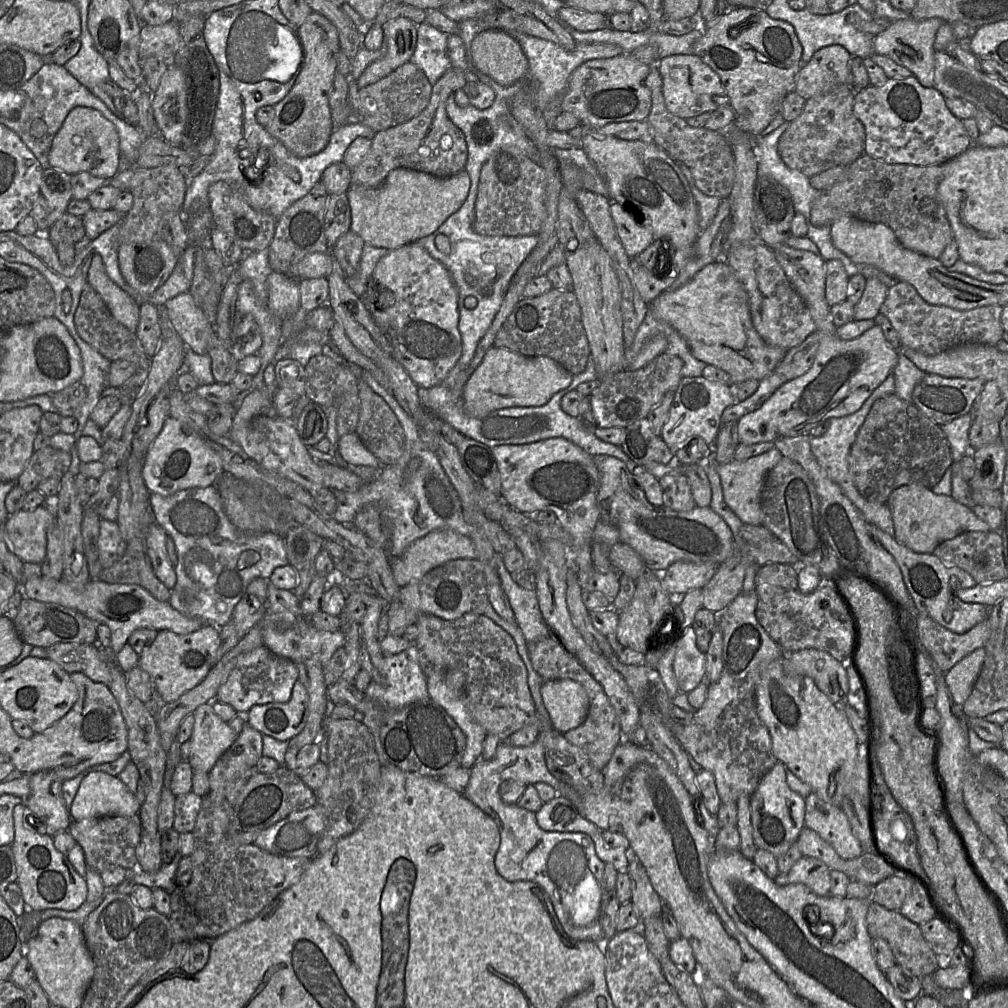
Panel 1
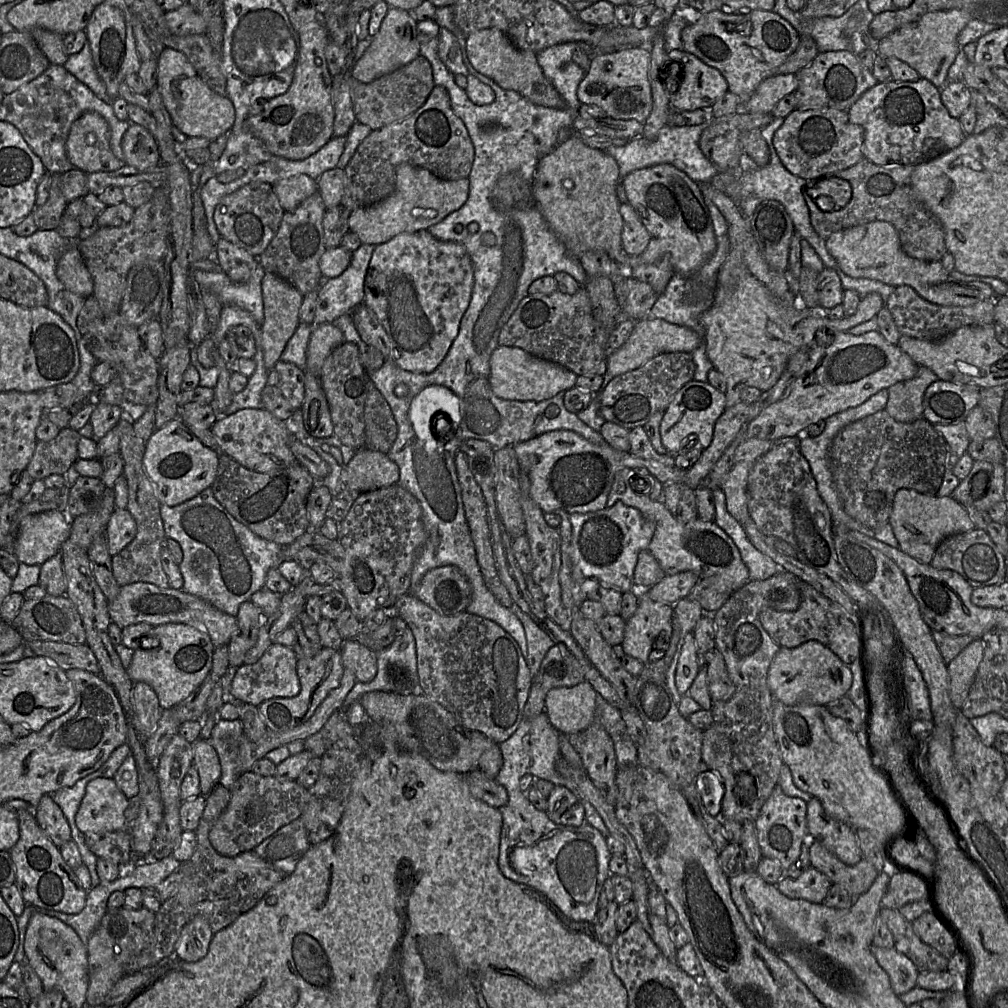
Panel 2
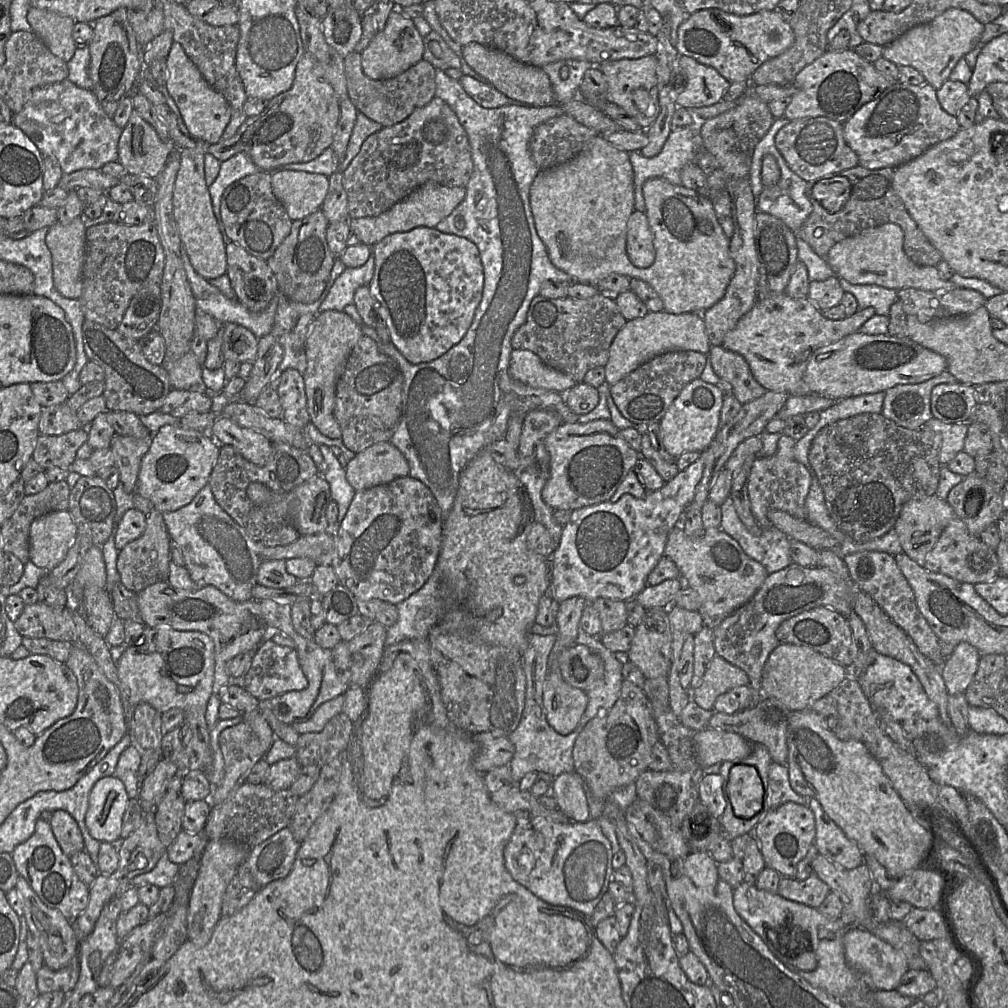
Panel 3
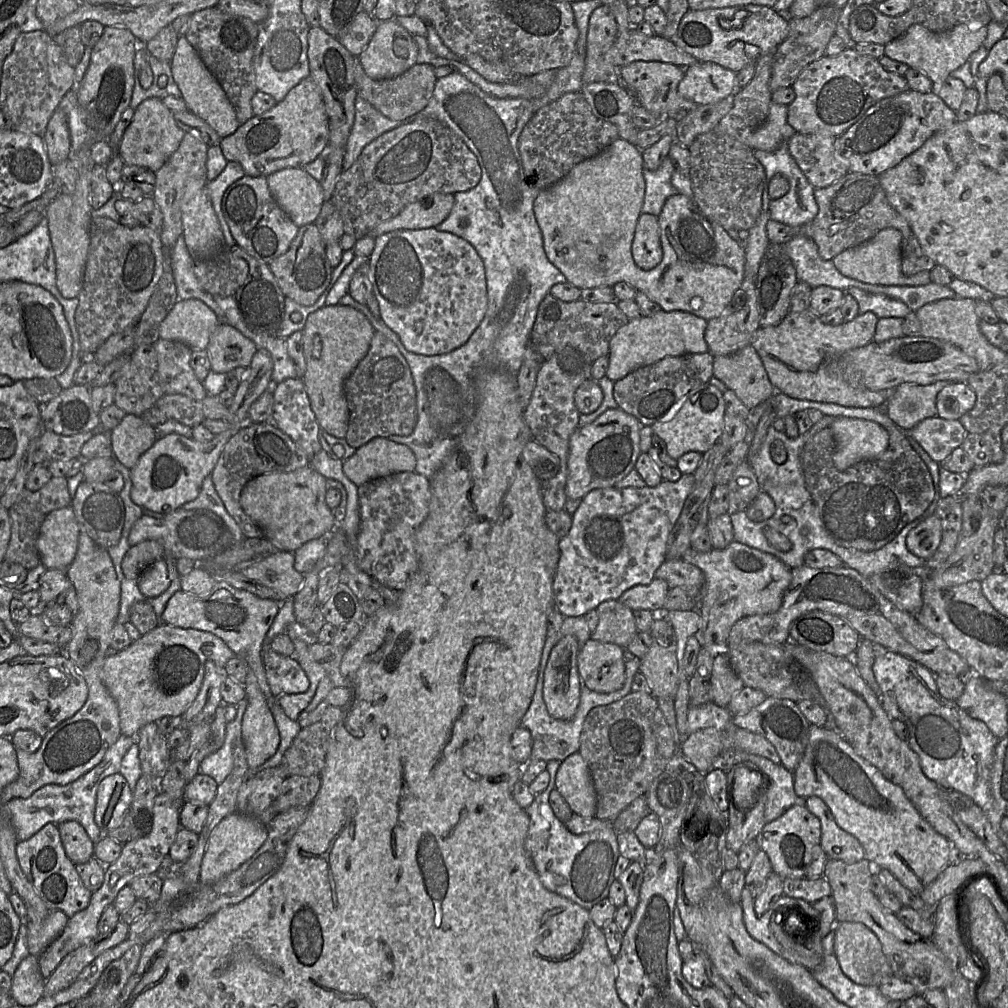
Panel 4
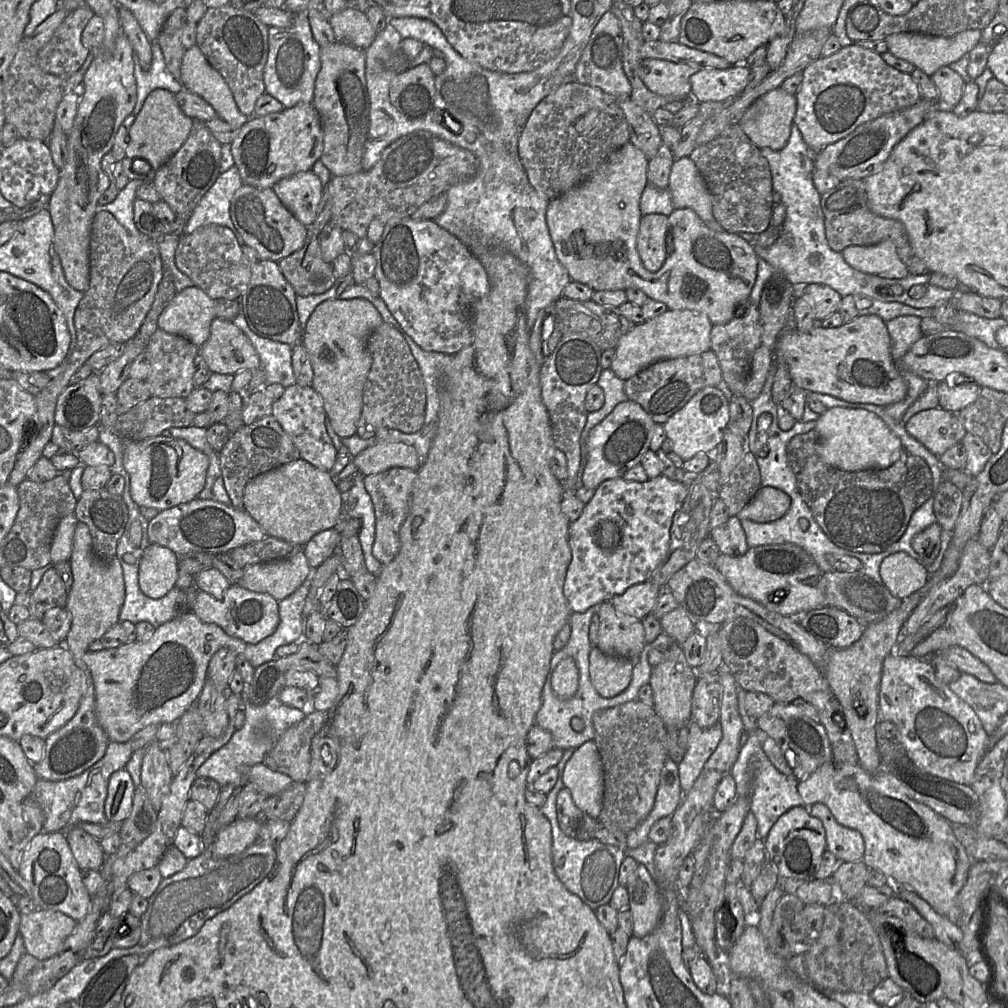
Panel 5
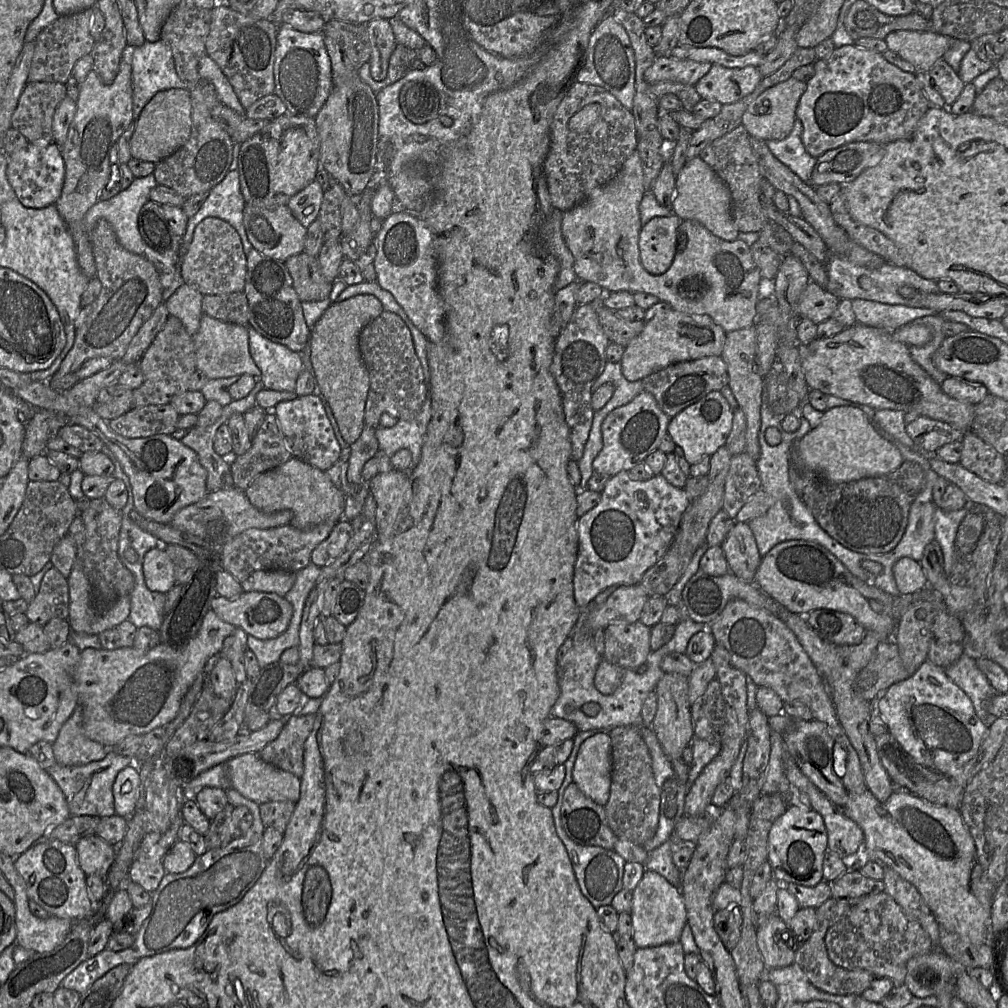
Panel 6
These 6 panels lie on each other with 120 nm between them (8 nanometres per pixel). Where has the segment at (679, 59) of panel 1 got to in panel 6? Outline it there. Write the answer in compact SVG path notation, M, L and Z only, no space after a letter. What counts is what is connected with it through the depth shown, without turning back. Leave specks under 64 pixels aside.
M712 64L711 69L695 85L701 99L716 101L724 104L735 103L752 93L763 79L758 67L728 68L719 64Z

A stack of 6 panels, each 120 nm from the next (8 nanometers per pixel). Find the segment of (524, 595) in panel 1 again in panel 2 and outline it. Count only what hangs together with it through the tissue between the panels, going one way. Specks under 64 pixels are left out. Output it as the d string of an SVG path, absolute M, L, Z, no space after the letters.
M515 602L512 603L510 609L524 627L528 647L527 664L533 678L538 673L548 650L556 644Z

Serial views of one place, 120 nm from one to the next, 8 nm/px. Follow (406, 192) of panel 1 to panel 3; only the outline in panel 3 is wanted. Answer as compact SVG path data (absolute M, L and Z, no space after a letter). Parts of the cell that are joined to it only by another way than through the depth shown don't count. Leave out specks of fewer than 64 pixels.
M427 182L378 216L348 220L351 234L355 235L360 243L373 247L382 239L394 233L408 232L417 227L434 228L451 214L464 200L465 195L466 187L445 186L436 182Z

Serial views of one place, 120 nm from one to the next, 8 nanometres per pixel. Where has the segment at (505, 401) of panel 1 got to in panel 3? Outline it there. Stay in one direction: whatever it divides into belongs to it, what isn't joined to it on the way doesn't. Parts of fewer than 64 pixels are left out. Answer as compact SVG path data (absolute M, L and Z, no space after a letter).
M513 349L509 375L533 388L566 393L577 382L568 374L548 366L538 355L527 349Z

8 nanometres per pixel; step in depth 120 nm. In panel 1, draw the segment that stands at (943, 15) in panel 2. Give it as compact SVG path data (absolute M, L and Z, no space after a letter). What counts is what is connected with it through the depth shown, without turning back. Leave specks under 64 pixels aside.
M939 18L896 20L873 41L874 54L886 56L903 66L916 77L925 88L933 88L934 83L934 41L937 30L944 22Z

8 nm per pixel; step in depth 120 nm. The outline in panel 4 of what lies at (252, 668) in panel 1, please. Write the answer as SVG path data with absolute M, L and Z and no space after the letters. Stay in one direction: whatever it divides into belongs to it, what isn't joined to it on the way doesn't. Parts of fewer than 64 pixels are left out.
M270 647L262 650L261 657L273 696L277 698L285 694L304 693L308 690L309 679L293 657L279 654Z

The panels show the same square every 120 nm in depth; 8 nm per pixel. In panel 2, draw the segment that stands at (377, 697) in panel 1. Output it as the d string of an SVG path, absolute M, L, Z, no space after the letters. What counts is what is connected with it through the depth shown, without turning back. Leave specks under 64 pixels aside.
M407 627L401 636L383 650L377 652L377 674L370 682L357 681L347 695L344 708L349 707L367 692L387 691L395 693L419 690L416 642L412 630Z

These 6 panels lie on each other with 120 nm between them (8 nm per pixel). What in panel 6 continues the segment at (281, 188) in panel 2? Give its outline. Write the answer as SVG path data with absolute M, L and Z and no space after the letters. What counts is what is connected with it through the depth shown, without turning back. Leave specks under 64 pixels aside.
M317 180L290 198L288 208L294 217L305 227L318 218L324 191Z

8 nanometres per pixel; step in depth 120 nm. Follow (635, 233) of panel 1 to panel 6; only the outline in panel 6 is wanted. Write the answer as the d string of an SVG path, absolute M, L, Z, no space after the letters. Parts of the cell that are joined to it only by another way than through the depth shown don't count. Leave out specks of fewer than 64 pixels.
M672 213L654 217L642 227L640 260L650 274L661 275L670 268L677 252L677 233L681 221Z

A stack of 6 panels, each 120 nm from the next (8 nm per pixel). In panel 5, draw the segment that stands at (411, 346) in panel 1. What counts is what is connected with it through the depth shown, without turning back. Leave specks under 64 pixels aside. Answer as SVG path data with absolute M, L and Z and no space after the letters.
M392 219L374 245L379 296L403 331L425 351L454 355L472 341L471 306L490 291L488 274L457 237L432 220Z

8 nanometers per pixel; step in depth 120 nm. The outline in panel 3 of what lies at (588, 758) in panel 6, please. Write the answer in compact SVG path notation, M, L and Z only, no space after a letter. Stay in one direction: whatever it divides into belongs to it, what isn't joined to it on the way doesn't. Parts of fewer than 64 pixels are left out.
M575 771L562 773L554 778L552 796L571 822L591 819L583 778Z

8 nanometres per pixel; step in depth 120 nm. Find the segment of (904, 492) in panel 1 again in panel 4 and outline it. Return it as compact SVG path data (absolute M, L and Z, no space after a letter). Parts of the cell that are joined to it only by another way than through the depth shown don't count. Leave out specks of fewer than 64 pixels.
M934 513L922 520L906 537L907 549L915 556L927 560L930 558L942 539L942 524Z

